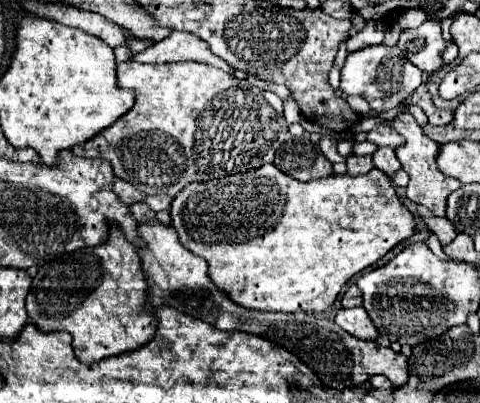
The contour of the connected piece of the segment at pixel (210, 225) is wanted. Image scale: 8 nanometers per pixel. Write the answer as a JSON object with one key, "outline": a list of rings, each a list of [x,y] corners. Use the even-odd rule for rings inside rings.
{"outline":[[[262,165],[254,171],[246,171],[246,173],[238,173],[238,175],[228,175],[222,179],[210,179],[206,183],[190,183],[182,193],[178,193],[172,199],[170,205],[170,215],[172,215],[172,227],[176,229],[180,243],[192,251],[194,255],[202,257],[208,261],[208,277],[210,281],[228,295],[230,301],[238,303],[240,307],[252,309],[252,311],[282,311],[282,313],[310,313],[310,315],[320,315],[324,311],[328,311],[332,307],[332,303],[336,301],[338,293],[342,291],[342,287],[346,285],[346,281],[360,273],[362,269],[374,265],[378,259],[382,259],[394,245],[398,245],[400,241],[408,239],[414,233],[414,217],[412,213],[398,201],[398,195],[392,187],[392,181],[382,175],[380,169],[376,169],[376,179],[372,175],[358,175],[358,177],[350,177],[350,175],[330,175],[324,179],[314,179],[314,181],[296,181],[288,175],[284,175],[282,171],[278,171],[274,165]]]}

